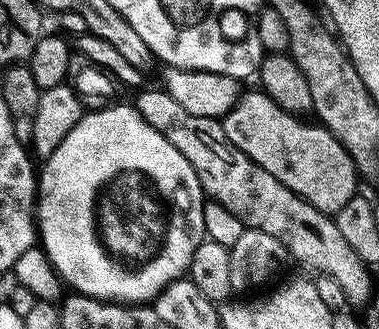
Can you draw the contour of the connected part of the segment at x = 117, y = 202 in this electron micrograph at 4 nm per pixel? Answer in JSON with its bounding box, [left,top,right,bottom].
[38,104,206,304]

